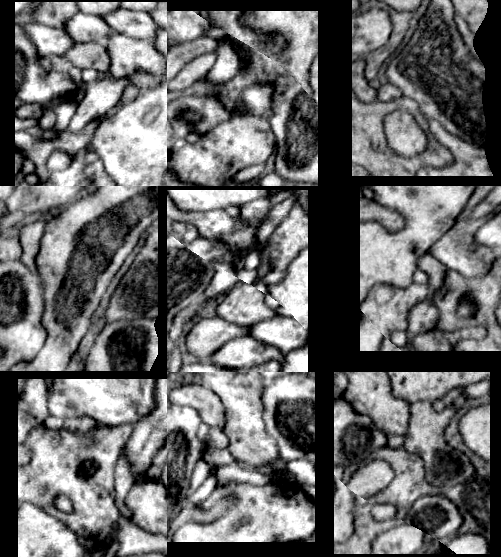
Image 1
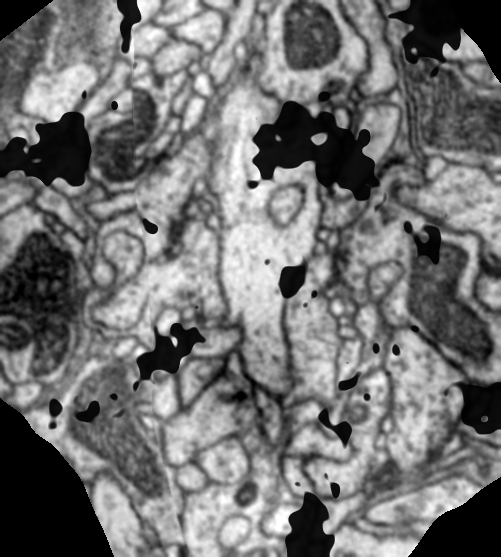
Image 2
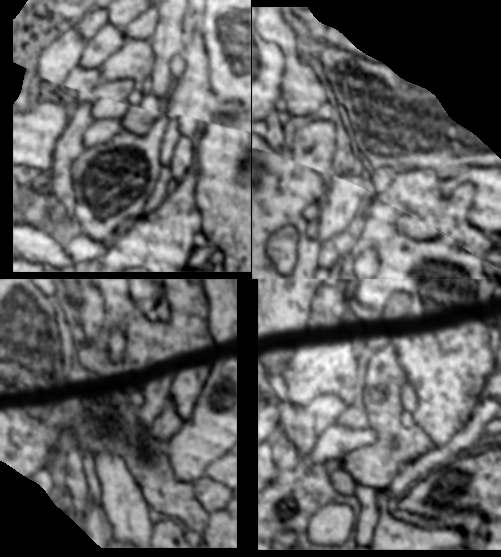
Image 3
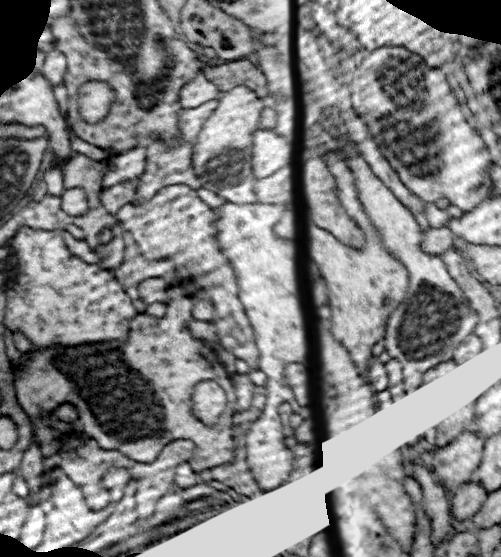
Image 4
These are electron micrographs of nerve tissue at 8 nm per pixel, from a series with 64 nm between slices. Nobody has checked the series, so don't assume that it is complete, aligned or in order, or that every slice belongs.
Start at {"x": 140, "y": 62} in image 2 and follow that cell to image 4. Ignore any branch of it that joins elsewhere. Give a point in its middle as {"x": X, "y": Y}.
{"x": 468, "y": 350}

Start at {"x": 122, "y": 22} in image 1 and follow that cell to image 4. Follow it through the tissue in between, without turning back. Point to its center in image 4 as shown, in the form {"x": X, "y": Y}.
{"x": 494, "y": 453}

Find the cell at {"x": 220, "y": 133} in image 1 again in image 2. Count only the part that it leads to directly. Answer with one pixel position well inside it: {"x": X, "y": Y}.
{"x": 431, "y": 392}

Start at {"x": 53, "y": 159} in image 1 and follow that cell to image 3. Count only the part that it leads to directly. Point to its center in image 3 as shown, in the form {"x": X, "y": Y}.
{"x": 162, "y": 241}

